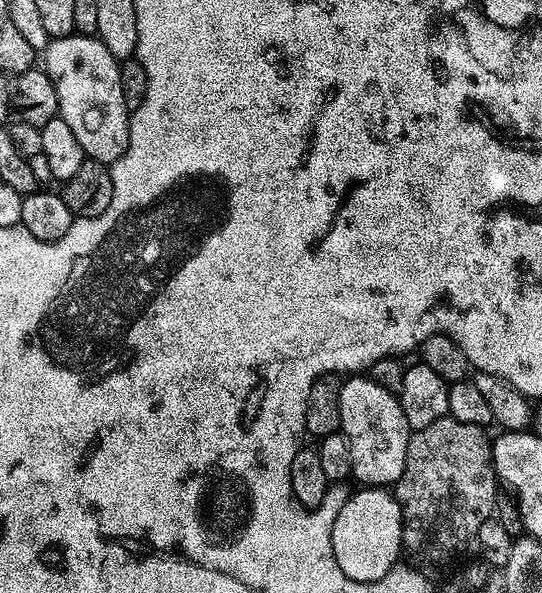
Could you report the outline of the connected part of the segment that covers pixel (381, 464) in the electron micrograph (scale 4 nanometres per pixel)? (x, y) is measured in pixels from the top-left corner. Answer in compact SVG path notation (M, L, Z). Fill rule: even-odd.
M370 376L345 377L340 388L340 430L349 444L350 460L352 461L351 477L353 479L357 478L360 484L363 484L365 487L383 488L391 487L398 481L402 476L402 468L406 468L406 448L408 447L409 440L411 440L413 436L413 431L408 429L408 425L406 424L406 412L402 412L402 404L397 395L386 392L386 388L382 388L382 386L375 382Z

